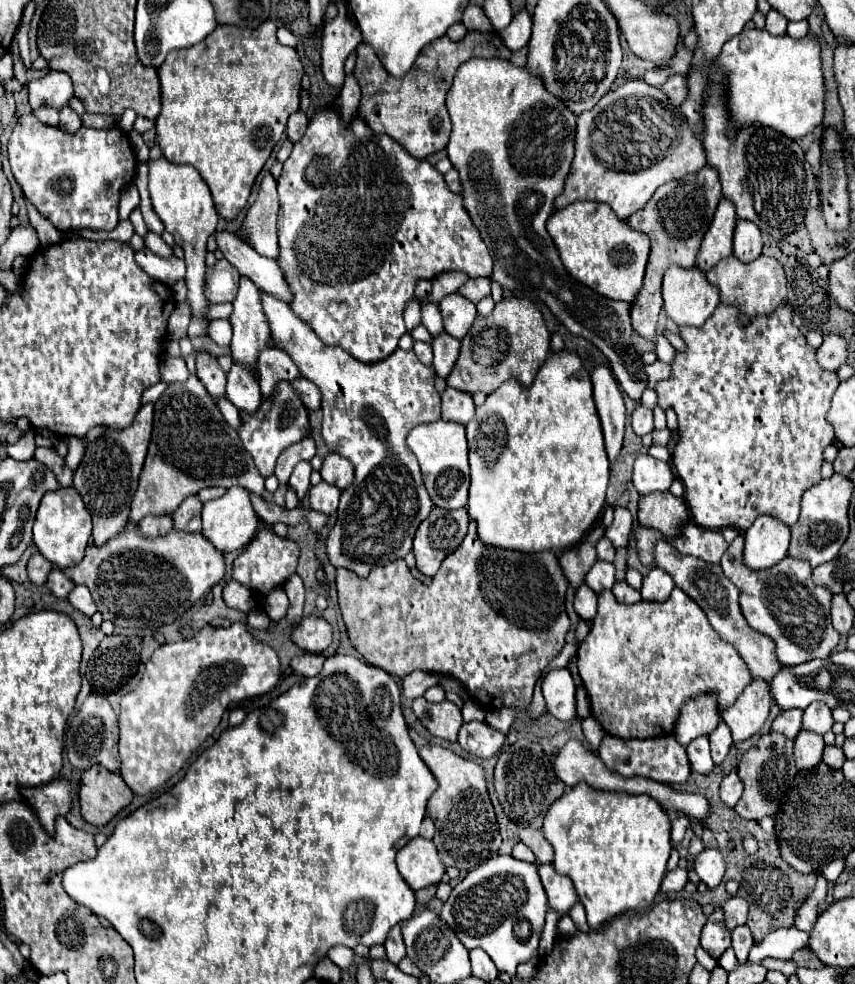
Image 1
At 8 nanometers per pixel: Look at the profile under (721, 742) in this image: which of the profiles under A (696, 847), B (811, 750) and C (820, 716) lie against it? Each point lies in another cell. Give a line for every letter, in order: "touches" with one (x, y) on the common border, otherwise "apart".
A: apart
B: apart
C: apart

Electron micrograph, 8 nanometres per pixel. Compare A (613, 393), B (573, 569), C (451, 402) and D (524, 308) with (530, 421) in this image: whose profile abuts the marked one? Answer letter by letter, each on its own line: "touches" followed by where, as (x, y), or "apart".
A: touches (599, 420)
B: touches (582, 537)
C: touches (473, 416)
D: touches (518, 380)

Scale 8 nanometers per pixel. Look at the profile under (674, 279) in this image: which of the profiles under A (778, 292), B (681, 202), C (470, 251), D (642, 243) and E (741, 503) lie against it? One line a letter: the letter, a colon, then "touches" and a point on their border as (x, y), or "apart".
A: touches (713, 284)
B: touches (663, 275)
C: apart
D: apart
E: touches (704, 322)

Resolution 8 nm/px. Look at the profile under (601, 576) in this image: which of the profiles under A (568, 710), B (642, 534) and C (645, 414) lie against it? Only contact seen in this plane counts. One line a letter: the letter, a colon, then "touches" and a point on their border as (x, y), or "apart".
A: apart
B: apart
C: apart

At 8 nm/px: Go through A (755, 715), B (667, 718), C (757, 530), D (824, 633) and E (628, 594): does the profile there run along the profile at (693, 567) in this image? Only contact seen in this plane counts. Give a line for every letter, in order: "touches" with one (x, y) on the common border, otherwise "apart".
A: touches (761, 679)
B: touches (715, 629)
C: apart
D: touches (745, 617)
E: apart

